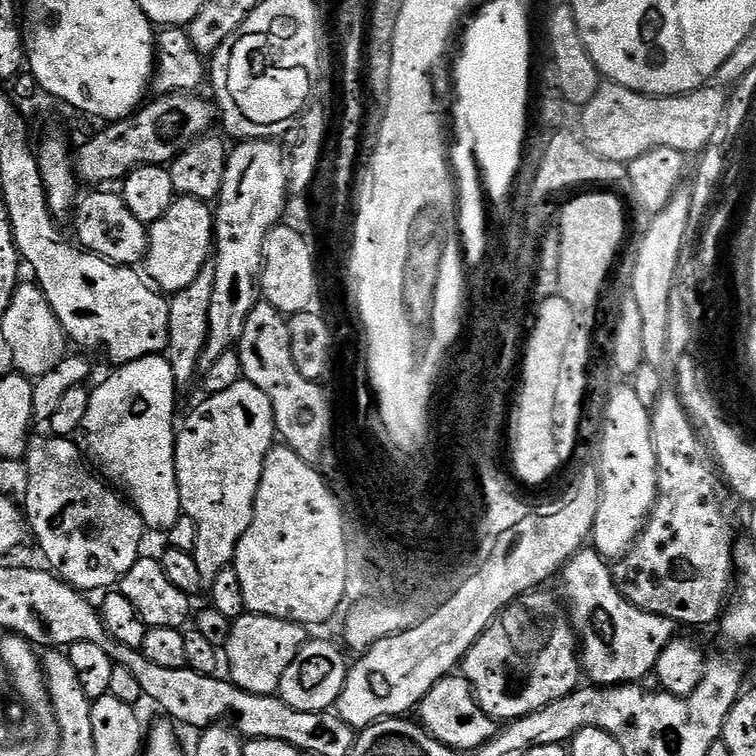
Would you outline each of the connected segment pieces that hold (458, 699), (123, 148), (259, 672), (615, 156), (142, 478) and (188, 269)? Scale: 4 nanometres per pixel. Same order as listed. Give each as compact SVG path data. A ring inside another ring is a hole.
M449 674L441 678L435 686L422 698L418 706L418 723L426 729L438 742L442 742L450 749L481 748L486 742L495 738L498 731L498 721L490 718L482 706L478 706L476 693L472 691L470 682L463 674Z
M174 92L171 94L160 94L157 100L145 103L135 114L125 116L122 120L114 120L103 125L101 132L96 132L85 142L74 156L74 167L76 175L81 181L84 180L88 186L108 186L111 180L123 181L129 172L145 164L159 164L161 166L171 165L178 154L182 154L192 145L195 140L200 139L209 131L208 128L214 124L214 108L200 97L200 94L185 94Z
M245 614L237 618L232 626L232 633L226 645L226 672L236 687L255 696L271 696L279 693L280 683L286 674L286 670L294 662L294 658L300 652L300 647L306 643L305 625L292 624L288 620L279 620L269 616L254 616Z
M604 82L594 94L594 98L590 98L590 102L583 105L579 131L584 143L590 150L594 150L594 154L623 165L655 148L699 154L713 143L714 137L719 133L725 107L726 92L720 86L705 86L684 96L645 96L644 93L624 88L621 84Z
M160 354L147 356L141 360L135 360L129 364L117 367L115 371L116 373L114 373L113 376L106 377L97 388L93 387L91 389L92 397L90 398L90 410L86 410L86 418L84 419L82 429L82 437L84 436L84 440L82 439L82 448L86 453L87 459L98 469L99 475L103 477L105 481L115 485L115 487L127 497L132 507L136 509L136 513L144 519L145 529L152 531L153 528L154 531L164 534L167 533L169 528L174 526L174 522L178 522L178 518L182 514L178 478L176 477L176 437L178 435L178 416L176 420L176 395L178 395L178 389L176 379L170 370L170 362Z
M177 196L170 210L148 230L146 276L161 293L175 294L186 290L204 268L209 267L214 252L214 212L205 201Z

